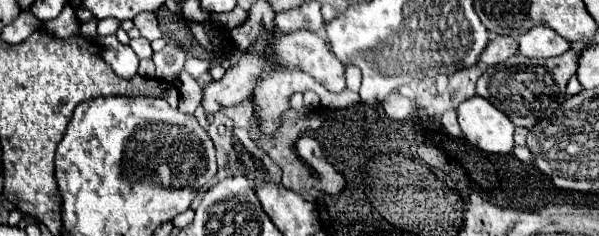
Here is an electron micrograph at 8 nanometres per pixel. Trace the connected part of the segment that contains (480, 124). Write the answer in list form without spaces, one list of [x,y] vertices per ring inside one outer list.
[[[474,95],[458,105],[458,123],[466,141],[486,153],[510,153],[514,125],[484,97]]]

